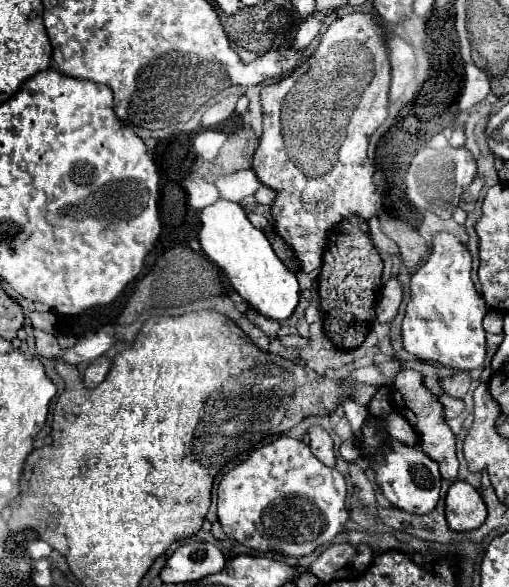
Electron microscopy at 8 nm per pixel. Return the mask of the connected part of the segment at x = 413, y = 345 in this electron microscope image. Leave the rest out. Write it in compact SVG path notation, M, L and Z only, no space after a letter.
M437 232L427 260L411 274L411 300L401 326L403 348L419 360L439 362L455 370L481 368L485 358L485 330L481 320L485 314L485 302L471 280L469 250L457 236Z

